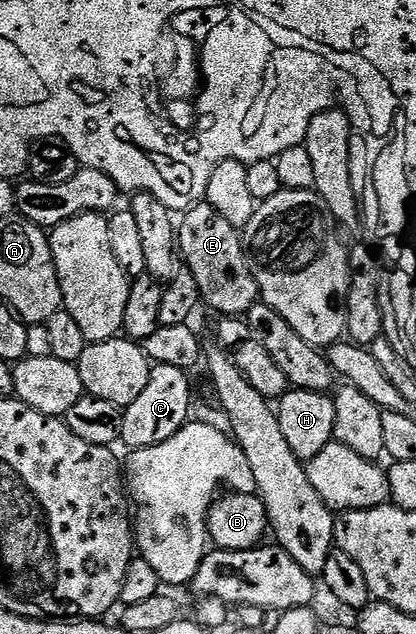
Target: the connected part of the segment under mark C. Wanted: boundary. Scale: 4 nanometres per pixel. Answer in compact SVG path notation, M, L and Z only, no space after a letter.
M154 365L148 375L148 387L136 398L136 403L125 406L122 415L121 444L133 451L144 447L156 447L176 431L180 431L191 420L190 414L190 377L187 370L167 365Z

